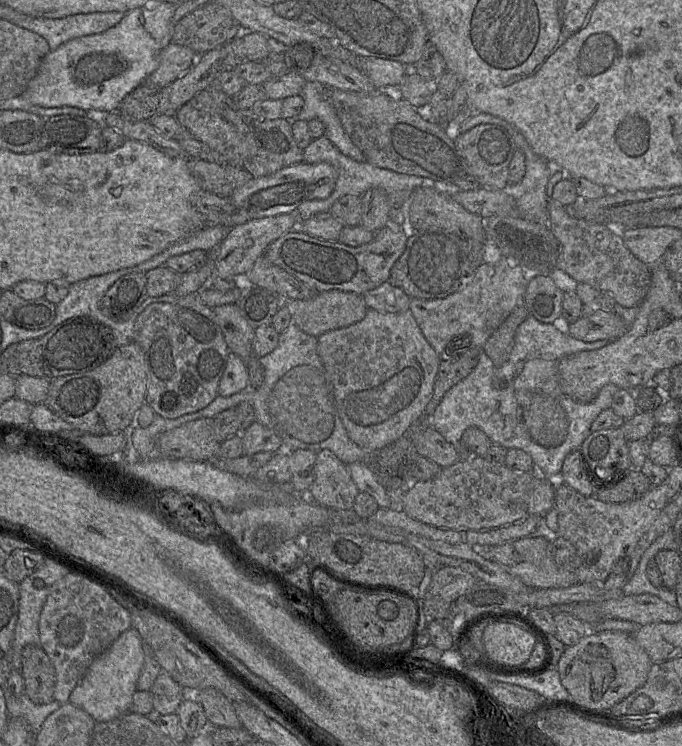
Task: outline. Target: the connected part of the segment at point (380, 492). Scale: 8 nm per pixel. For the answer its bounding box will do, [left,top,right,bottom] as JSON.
[347,462,391,508]

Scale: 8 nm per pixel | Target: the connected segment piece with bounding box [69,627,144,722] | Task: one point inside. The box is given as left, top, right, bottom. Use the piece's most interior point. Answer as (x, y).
(105, 692)

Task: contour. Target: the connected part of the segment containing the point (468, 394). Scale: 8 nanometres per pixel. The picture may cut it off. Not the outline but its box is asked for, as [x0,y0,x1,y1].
[431,314,618,481]

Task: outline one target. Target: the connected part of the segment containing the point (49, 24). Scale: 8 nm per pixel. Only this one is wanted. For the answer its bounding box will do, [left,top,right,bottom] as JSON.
[10,11,125,51]

